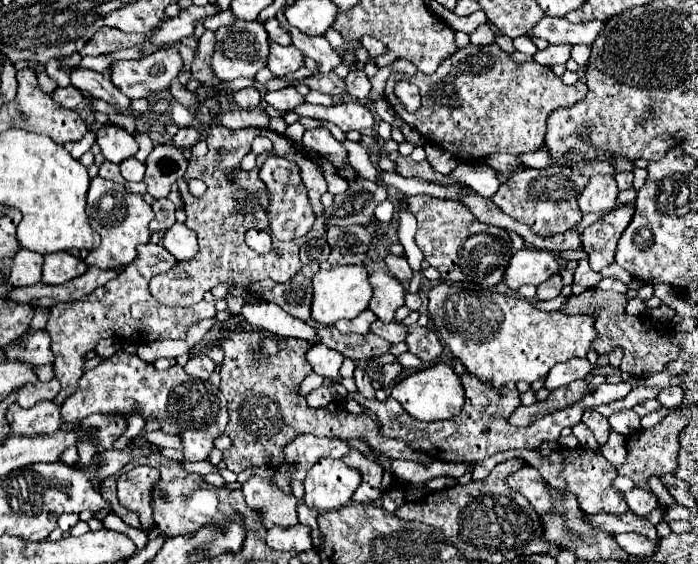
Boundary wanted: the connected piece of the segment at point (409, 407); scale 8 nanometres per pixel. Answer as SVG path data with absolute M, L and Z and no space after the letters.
M436 363L396 383L392 387L392 397L406 409L408 415L412 415L418 421L442 421L458 415L458 411L462 409L464 387L460 383L460 377L448 363Z

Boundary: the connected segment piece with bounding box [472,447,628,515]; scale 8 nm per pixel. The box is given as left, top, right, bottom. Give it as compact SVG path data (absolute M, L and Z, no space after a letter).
M522 449L522 451L506 451L506 453L496 453L484 461L478 463L472 479L484 479L488 477L488 473L492 471L492 467L496 467L498 463L506 461L506 459L512 459L512 457L522 457L526 459L526 463L530 467L536 467L542 477L546 479L546 483L550 483L550 487L554 489L560 489L560 491L570 491L578 497L578 503L582 507L584 513L588 515L596 515L596 513L610 513L610 515L622 515L628 511L628 505L624 501L624 495L612 485L612 481L618 477L618 471L600 455L600 451L592 451L592 449L556 449L550 457L544 457L540 459L540 455L536 451L528 451L528 449Z

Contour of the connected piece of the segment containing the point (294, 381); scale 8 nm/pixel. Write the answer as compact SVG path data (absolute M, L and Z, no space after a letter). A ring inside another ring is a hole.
M246 331L234 333L222 341L224 347L224 365L220 371L222 383L220 391L228 401L230 421L226 425L226 435L232 439L232 447L224 451L224 463L230 471L242 473L250 467L276 467L282 461L282 443L294 439L300 433L314 433L318 437L336 437L336 439L364 439L376 451L390 455L394 459L418 461L428 465L430 459L426 455L418 455L416 451L406 449L406 443L398 443L396 439L382 439L378 435L378 423L366 415L352 415L344 409L342 403L334 403L326 409L312 409L306 399L294 395L300 381L312 371L306 353L312 343L284 337L266 331ZM264 339L278 341L276 355L262 355L260 343Z

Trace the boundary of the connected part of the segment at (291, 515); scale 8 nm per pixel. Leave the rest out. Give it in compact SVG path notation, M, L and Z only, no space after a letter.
M252 475L246 483L242 483L242 493L246 497L248 507L262 513L268 523L280 527L292 527L298 523L296 517L296 497L284 495L268 479Z

